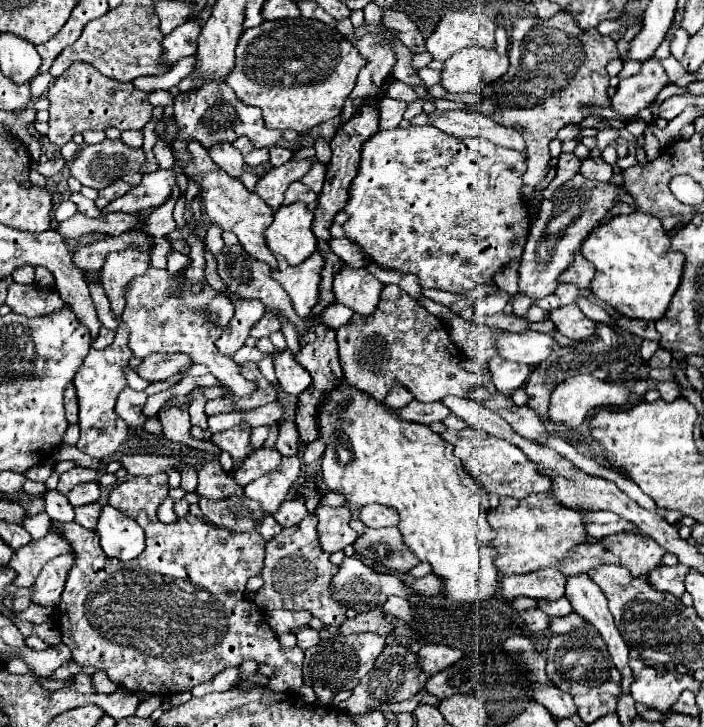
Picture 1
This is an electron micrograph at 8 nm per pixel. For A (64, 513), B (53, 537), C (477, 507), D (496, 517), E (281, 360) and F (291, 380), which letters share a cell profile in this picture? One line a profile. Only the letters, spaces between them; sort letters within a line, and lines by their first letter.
A
B
C
D
E F

